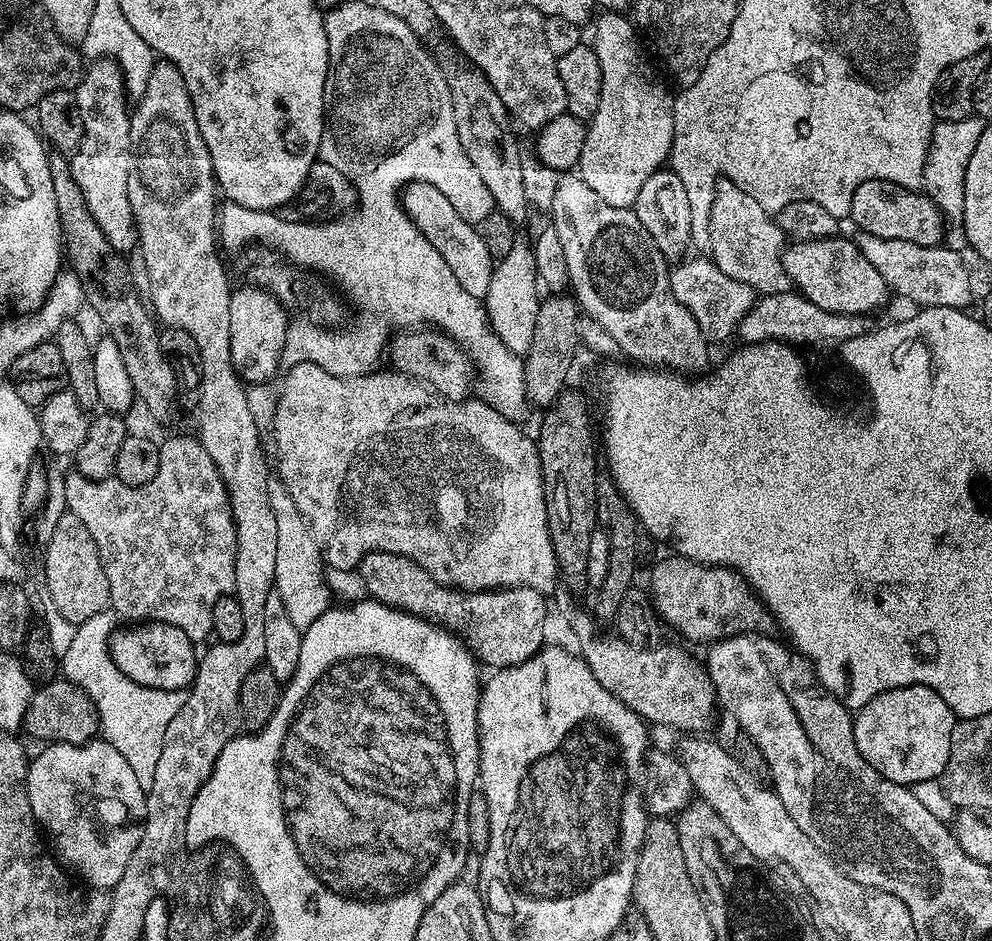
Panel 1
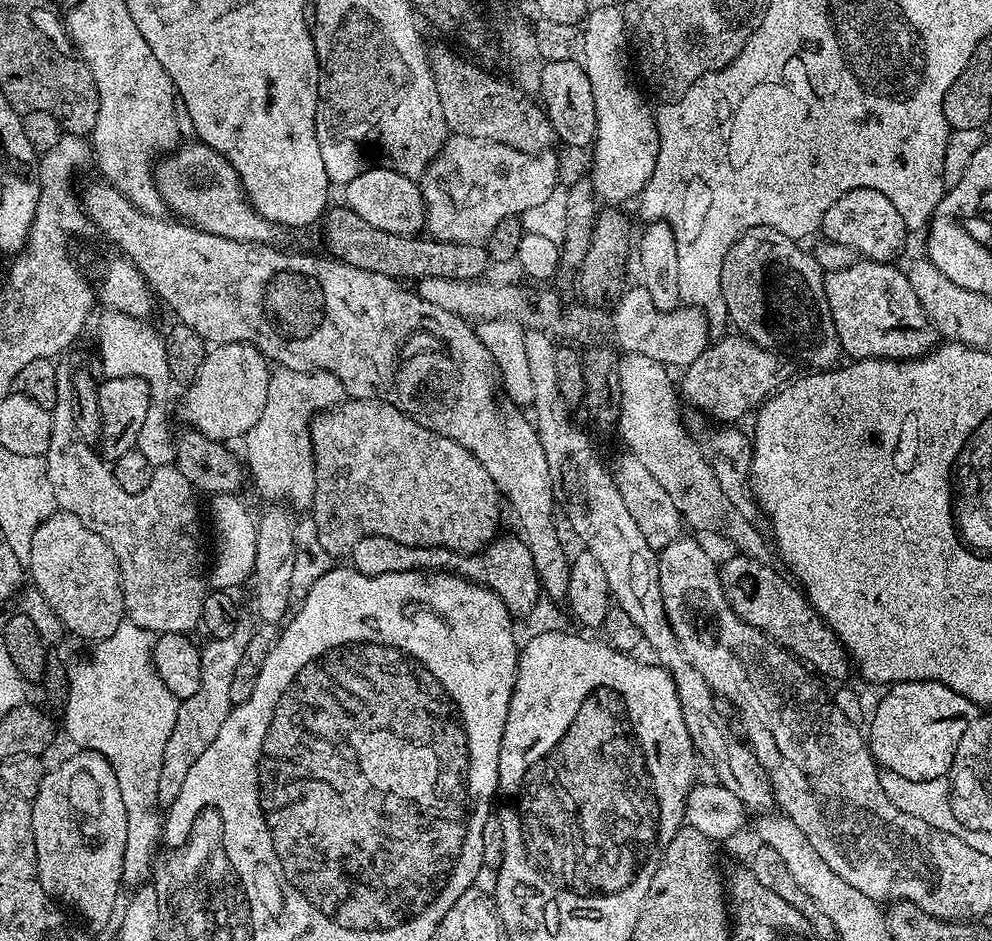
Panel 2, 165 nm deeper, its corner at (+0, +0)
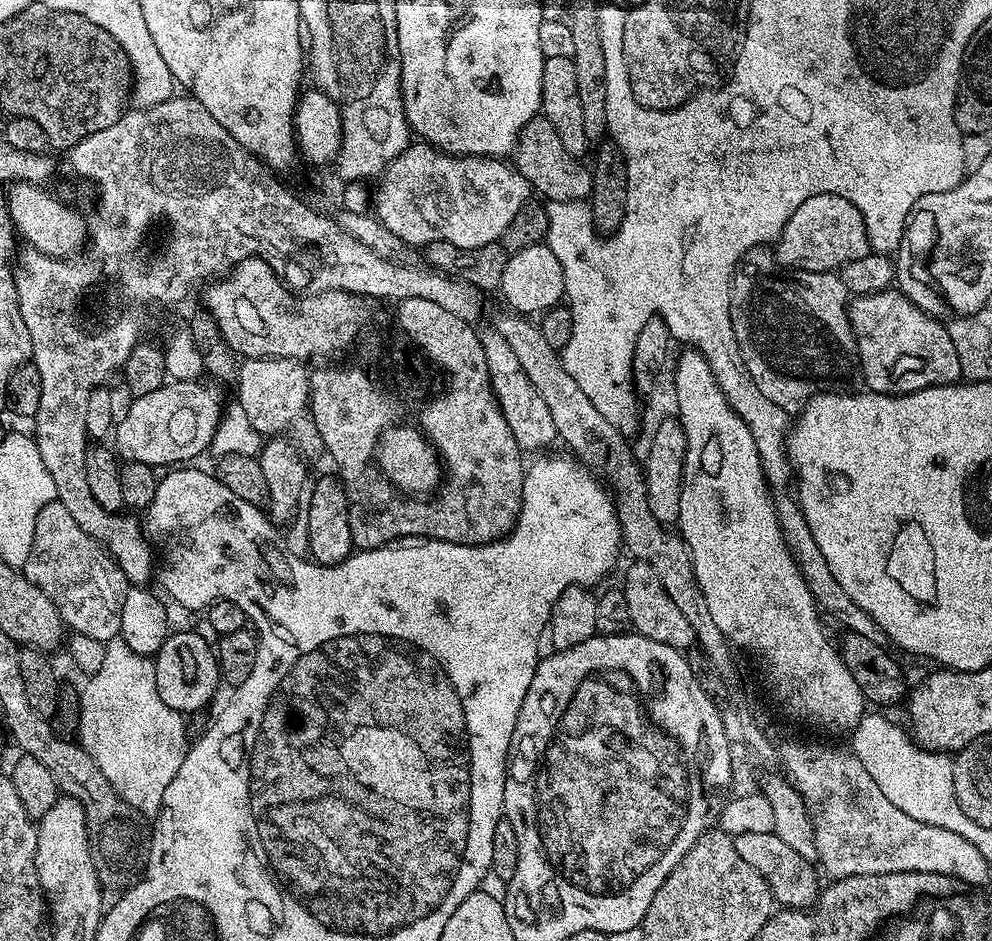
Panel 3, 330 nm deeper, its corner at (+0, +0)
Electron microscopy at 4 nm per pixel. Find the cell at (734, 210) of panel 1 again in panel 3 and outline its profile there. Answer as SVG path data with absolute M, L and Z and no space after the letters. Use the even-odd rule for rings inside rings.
M744 270L737 271L732 278L730 286L730 322L734 326L734 338L738 342L738 350L742 350L742 362L746 362L746 370L750 378L754 378L754 386L762 390L774 406L778 406L783 412L796 414L813 396L819 396L821 392L834 392L848 386L852 379L857 379L860 366L860 357L856 355L856 335L852 332L850 318L848 317L848 305L850 293L848 287L840 281L836 272L797 272L780 274L784 276L751 276Z

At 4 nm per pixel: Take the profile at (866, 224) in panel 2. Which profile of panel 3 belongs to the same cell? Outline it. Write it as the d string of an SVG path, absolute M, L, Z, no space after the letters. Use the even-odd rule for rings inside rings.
M814 194L814 198L806 198L806 202L790 214L790 222L786 222L782 234L774 242L775 248L776 256L784 267L781 269L797 272L836 272L843 264L854 262L854 258L862 258L870 251L868 231L858 206L838 194Z

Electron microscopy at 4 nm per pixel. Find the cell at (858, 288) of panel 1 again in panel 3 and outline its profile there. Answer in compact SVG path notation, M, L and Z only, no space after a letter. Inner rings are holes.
M895 287L882 290L878 294L866 294L865 296L855 297L848 305L848 317L850 318L852 332L856 335L856 355L860 357L858 372L862 380L864 376L865 382L868 383L865 384L867 391L884 392L888 396L906 396L909 392L917 392L923 388L939 388L941 384L954 384L961 379L958 350L954 350L954 342L950 342L950 334L947 327L937 317L922 311L918 306L914 306L914 302L910 302L910 298L906 298L903 292L897 290Z

